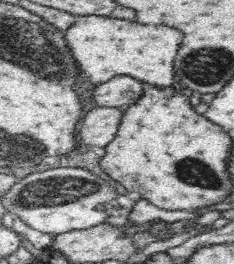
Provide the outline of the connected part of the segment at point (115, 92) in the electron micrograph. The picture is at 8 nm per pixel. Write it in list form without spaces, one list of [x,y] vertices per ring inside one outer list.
[[[118,76],[114,80],[108,80],[106,84],[100,84],[92,90],[92,100],[96,106],[104,108],[122,108],[134,100],[142,92],[142,84],[128,76]]]

